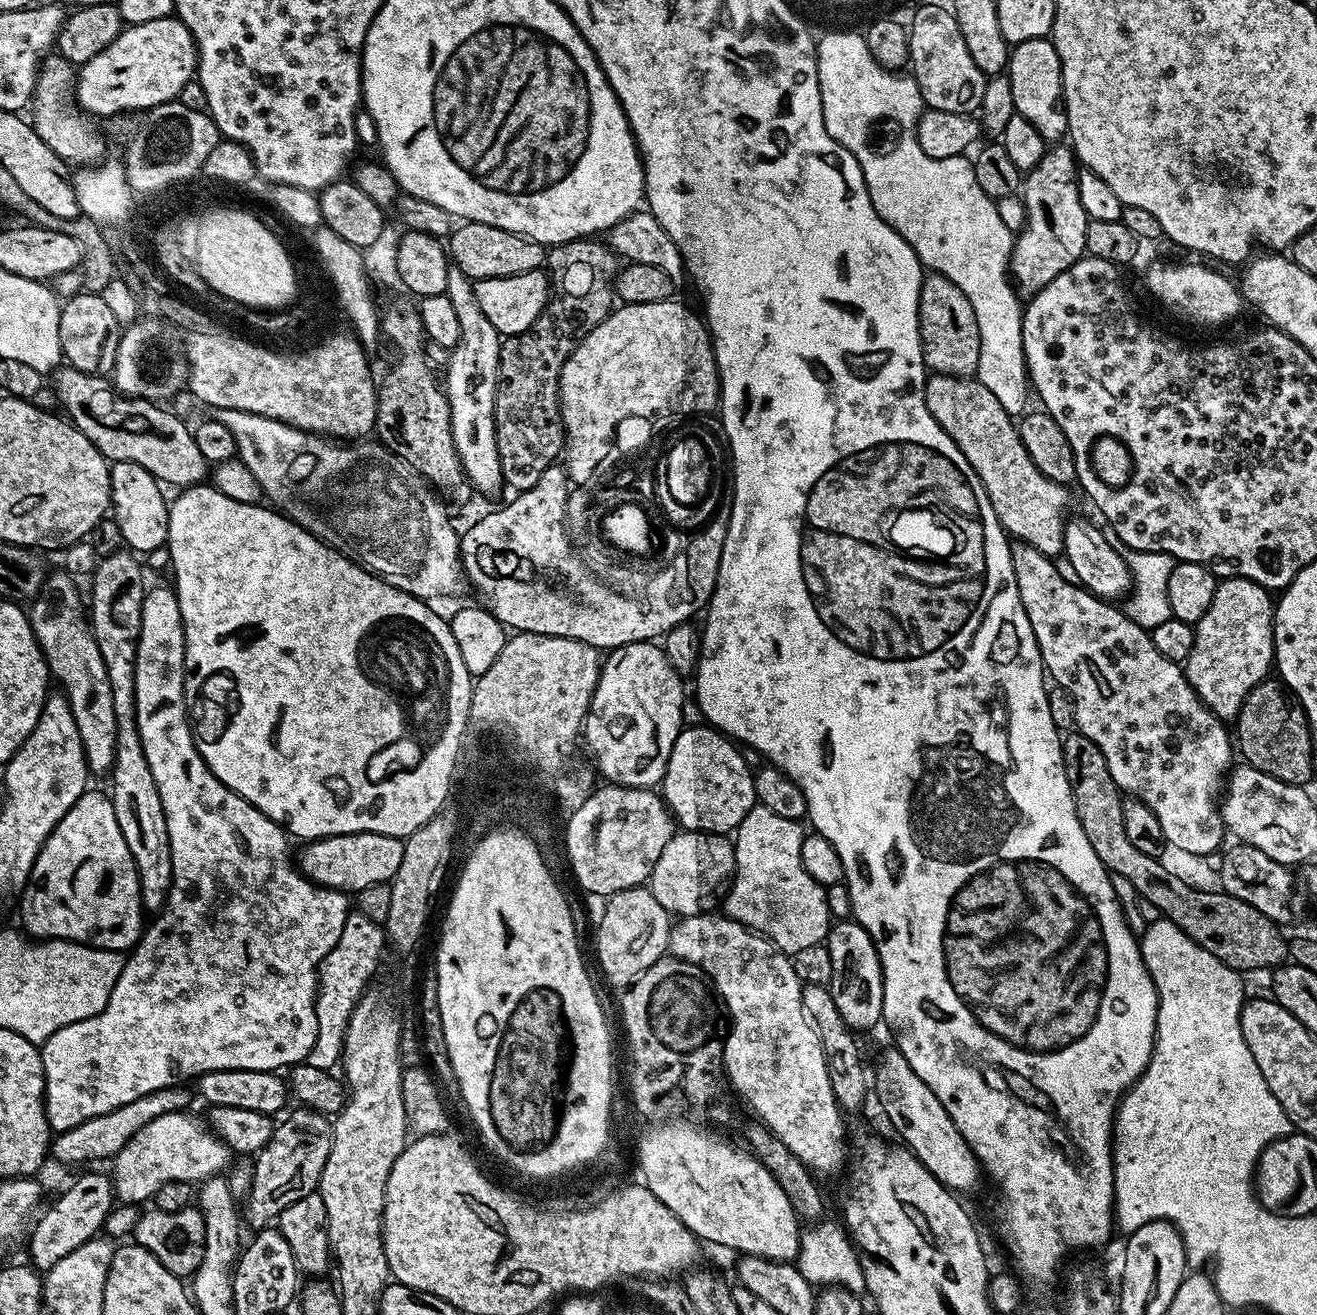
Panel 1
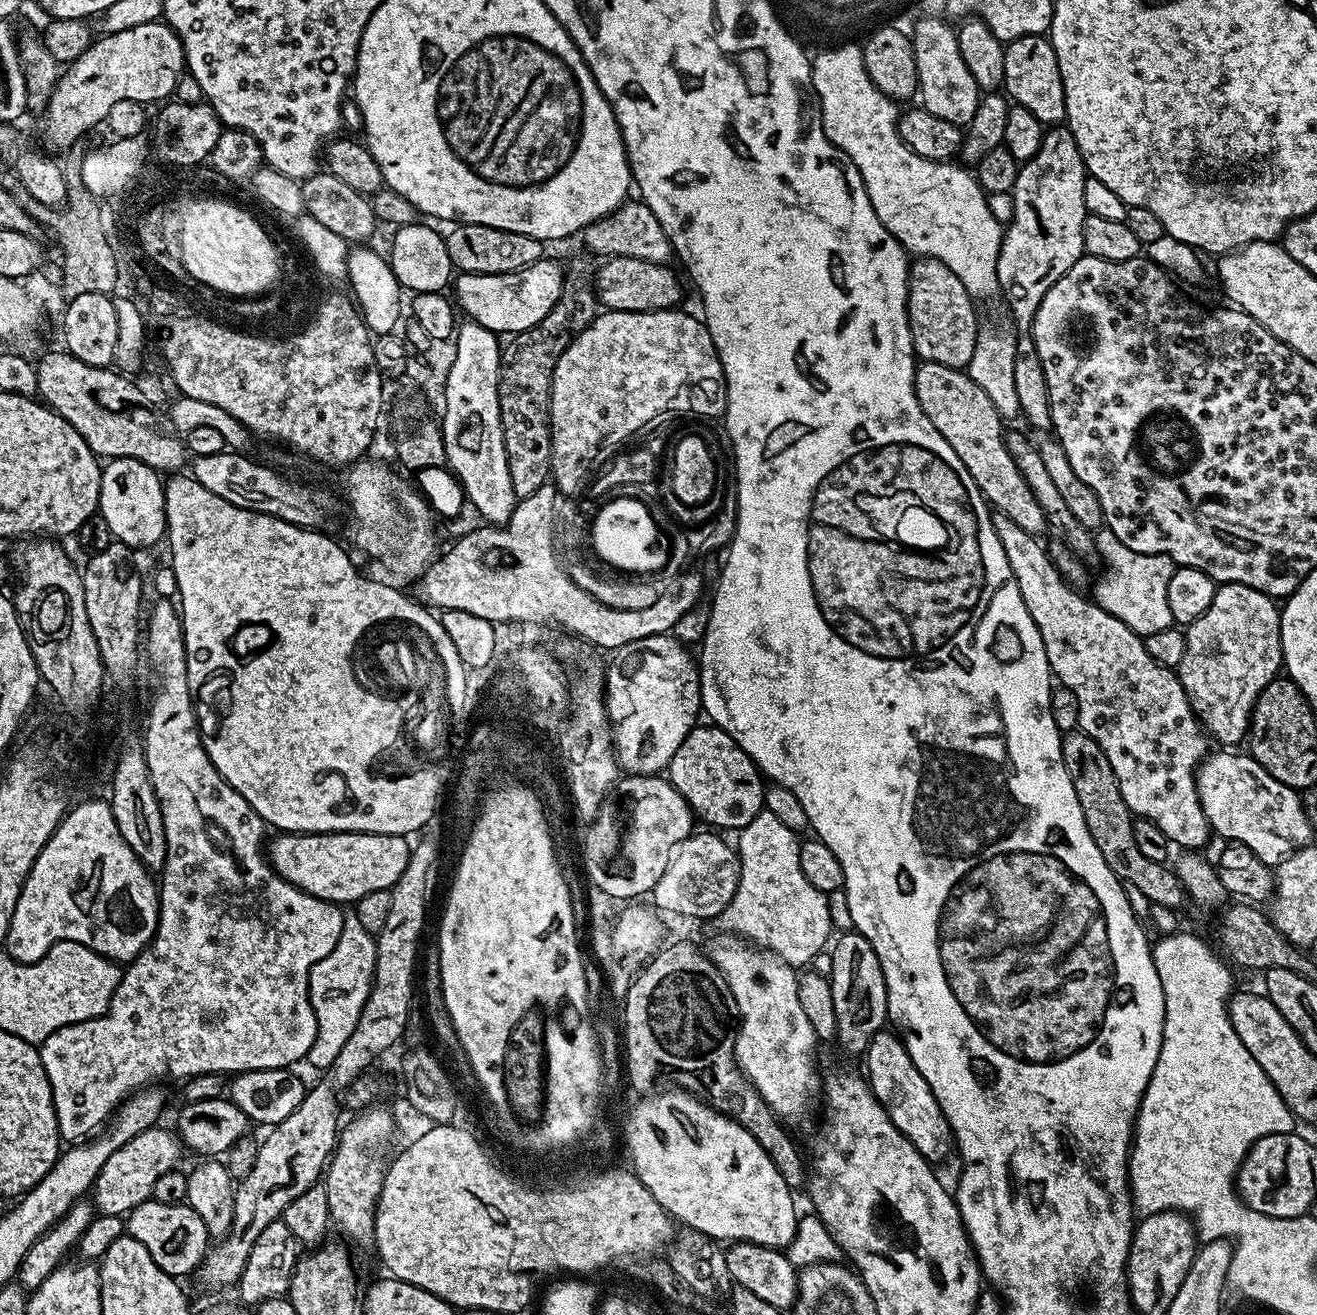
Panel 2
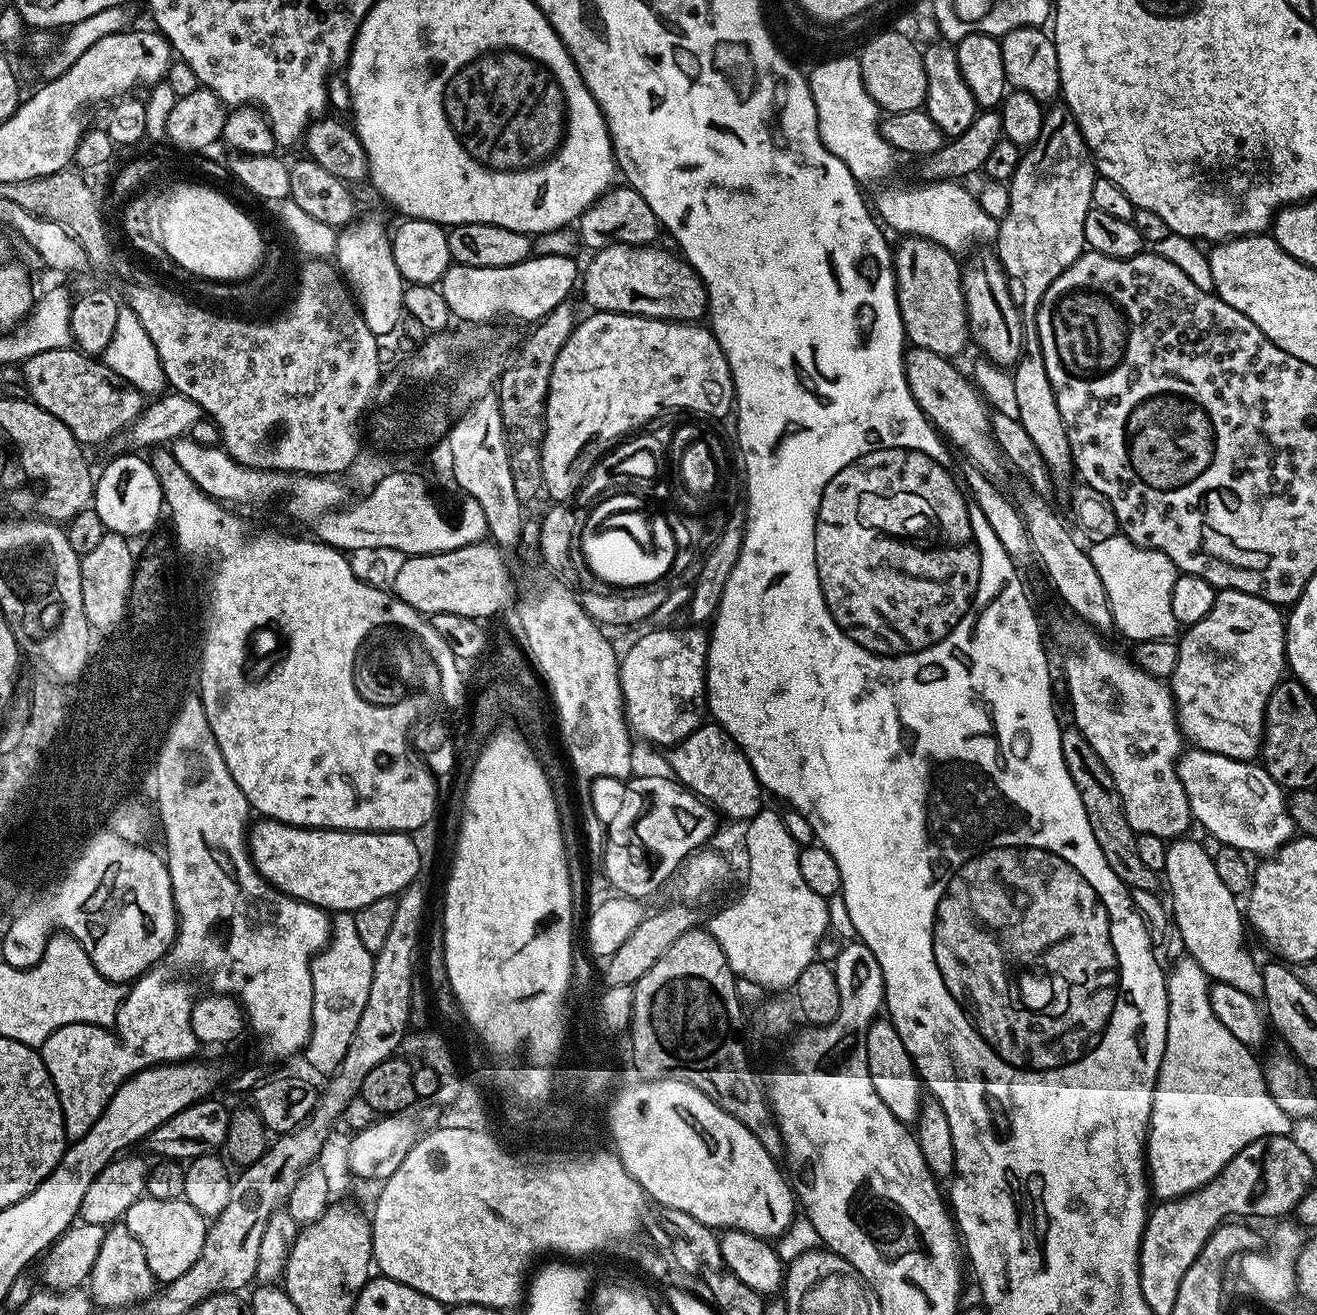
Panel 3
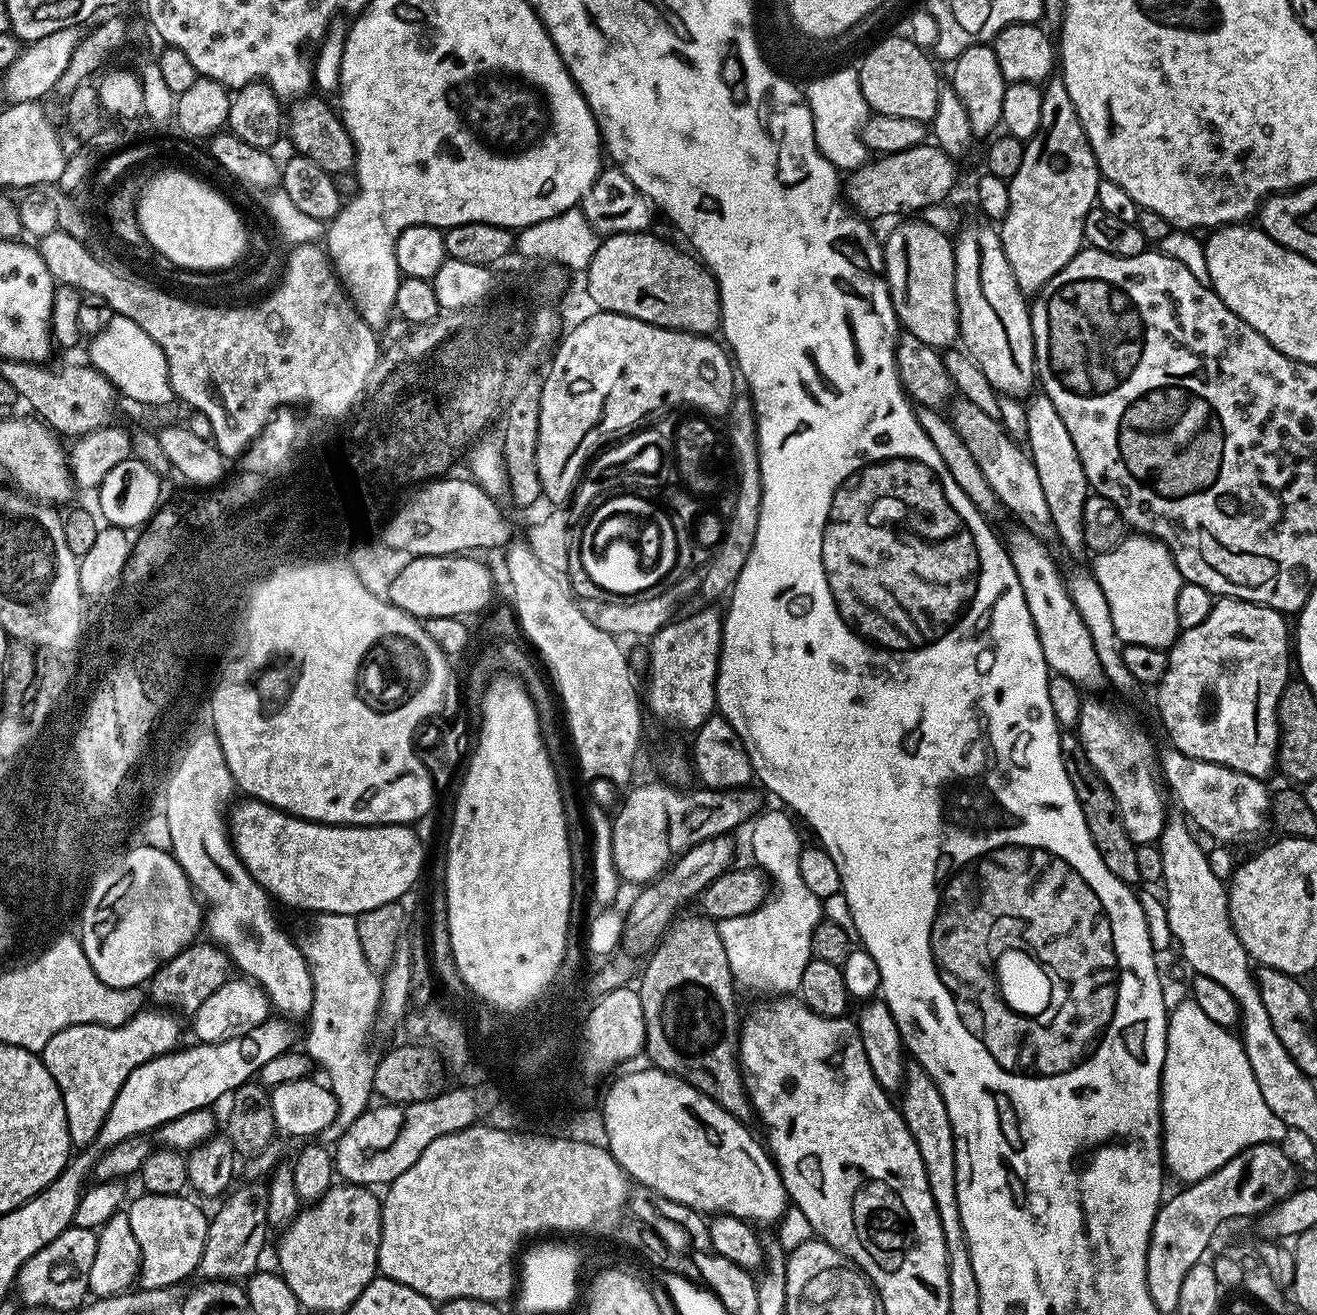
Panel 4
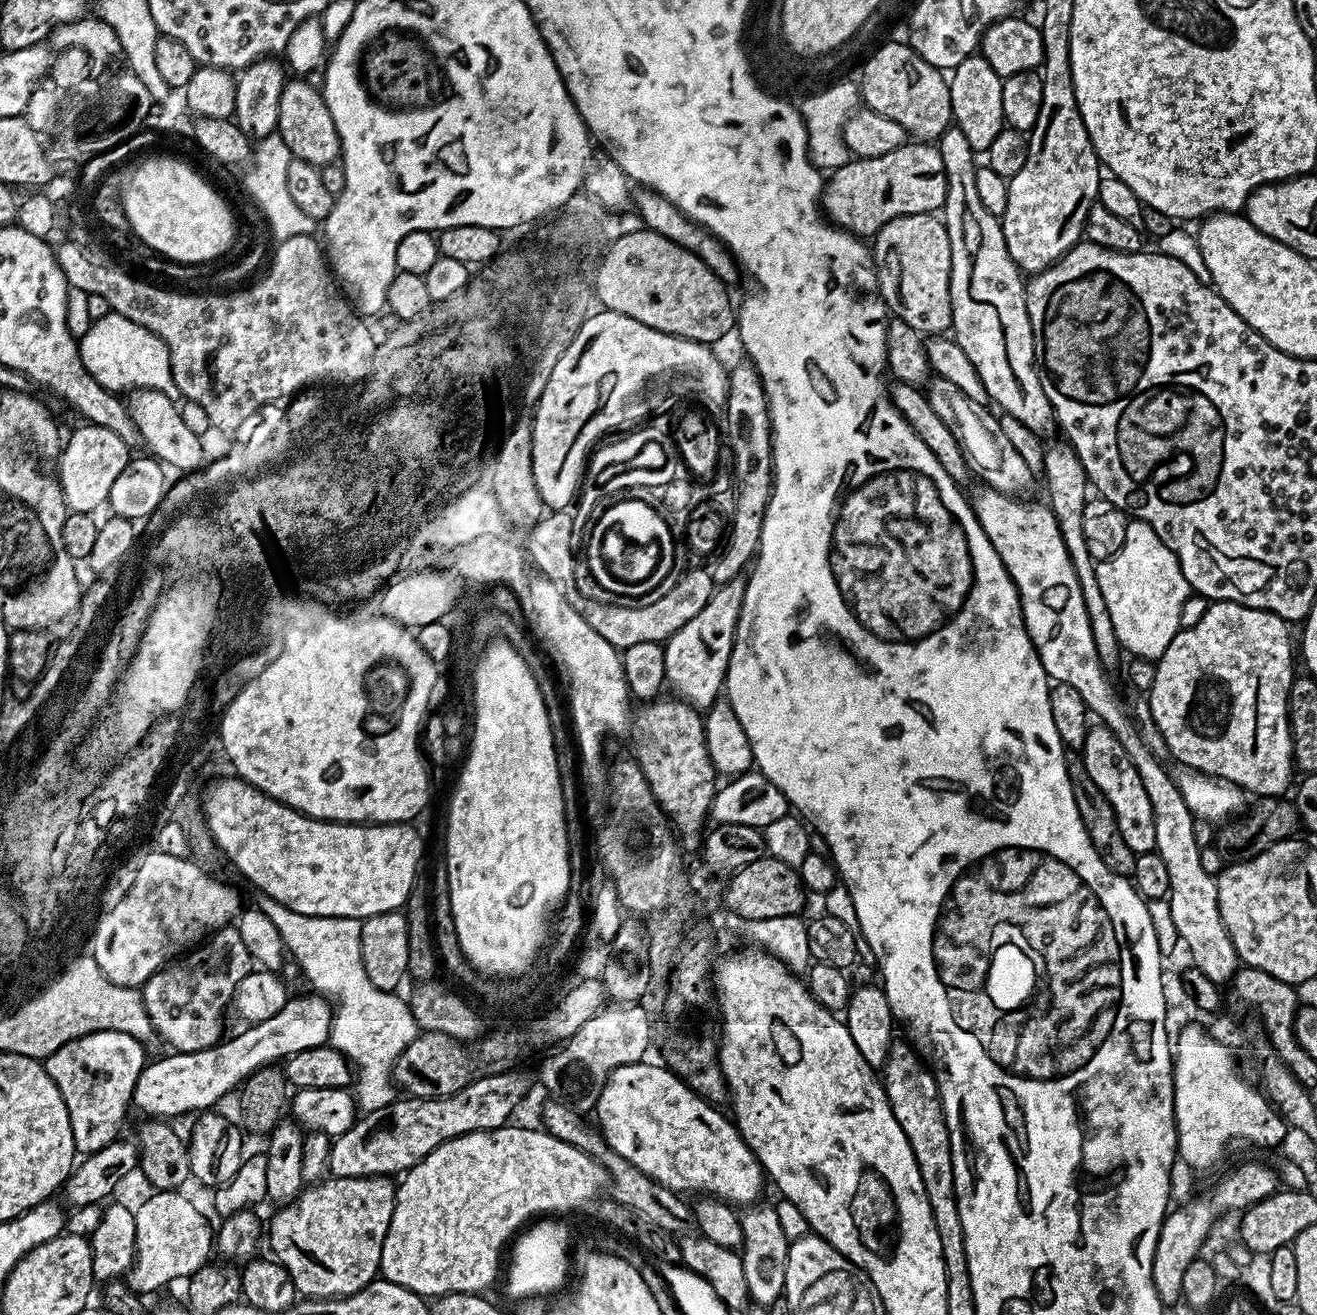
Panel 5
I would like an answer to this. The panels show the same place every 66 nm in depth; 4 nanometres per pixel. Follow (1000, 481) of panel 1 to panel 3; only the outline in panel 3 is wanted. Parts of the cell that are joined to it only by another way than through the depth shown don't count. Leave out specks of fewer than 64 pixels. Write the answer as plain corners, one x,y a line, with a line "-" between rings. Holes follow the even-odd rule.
909,347
904,354
904,373
910,386
910,394
937,433
957,453
960,451
971,467
982,470
982,474
992,480
1003,481
1006,461
992,439
989,405
976,384
969,377
967,380
952,364
955,363
949,357
930,354
930,350

